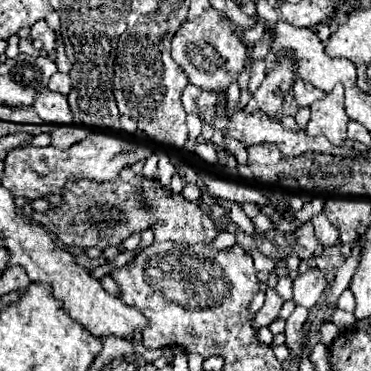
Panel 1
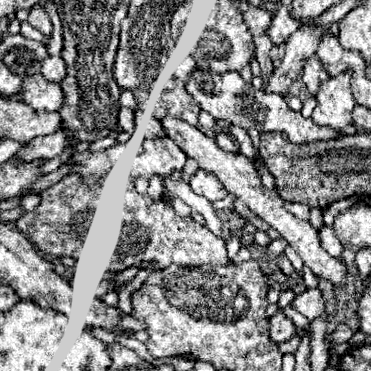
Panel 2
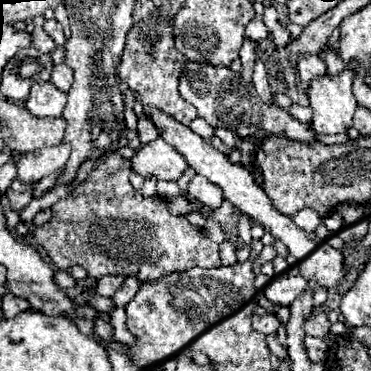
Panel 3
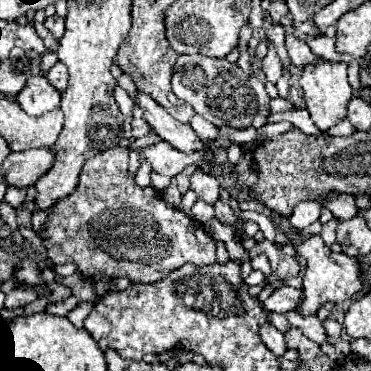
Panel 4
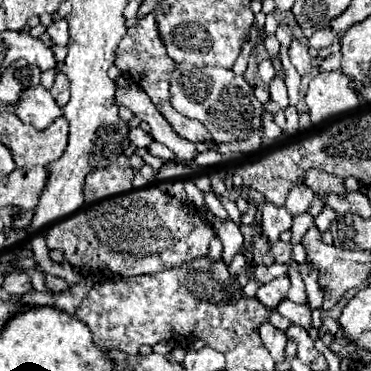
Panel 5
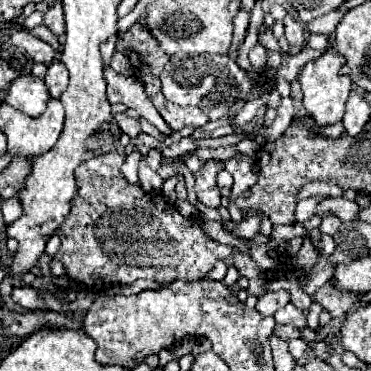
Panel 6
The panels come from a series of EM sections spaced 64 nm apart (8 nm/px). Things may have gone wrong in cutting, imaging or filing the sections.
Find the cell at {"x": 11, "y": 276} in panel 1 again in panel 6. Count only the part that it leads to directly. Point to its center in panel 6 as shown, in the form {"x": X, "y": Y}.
{"x": 26, "y": 297}

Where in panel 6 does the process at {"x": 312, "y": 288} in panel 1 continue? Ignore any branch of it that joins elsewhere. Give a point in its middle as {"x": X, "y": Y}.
{"x": 266, "y": 306}

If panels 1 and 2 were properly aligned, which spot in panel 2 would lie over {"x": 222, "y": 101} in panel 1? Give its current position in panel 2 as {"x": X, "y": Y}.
{"x": 235, "y": 89}

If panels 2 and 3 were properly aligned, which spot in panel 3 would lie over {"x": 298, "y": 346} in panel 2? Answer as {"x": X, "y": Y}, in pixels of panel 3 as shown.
{"x": 281, "y": 332}

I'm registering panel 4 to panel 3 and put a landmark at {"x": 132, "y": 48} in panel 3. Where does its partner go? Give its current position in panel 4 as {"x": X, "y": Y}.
{"x": 130, "y": 45}

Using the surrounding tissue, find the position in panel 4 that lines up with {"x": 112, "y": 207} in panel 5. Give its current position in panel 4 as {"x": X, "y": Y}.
{"x": 116, "y": 217}

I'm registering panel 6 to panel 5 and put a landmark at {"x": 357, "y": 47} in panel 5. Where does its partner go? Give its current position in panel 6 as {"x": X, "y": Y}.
{"x": 351, "y": 33}

